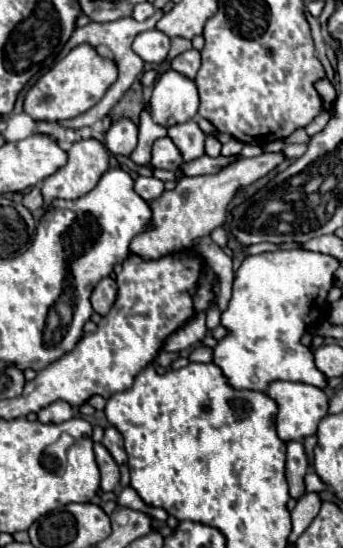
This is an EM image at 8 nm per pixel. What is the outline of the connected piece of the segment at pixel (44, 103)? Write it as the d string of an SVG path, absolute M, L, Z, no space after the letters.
M77 45L75 49L69 51L67 57L63 57L45 75L41 75L37 79L37 83L25 95L23 109L33 121L63 121L63 119L71 119L71 117L77 117L79 113L85 113L87 109L91 109L91 105L95 105L103 97L103 93L115 83L115 79L117 79L117 65L111 59L99 57L97 51L91 45Z

